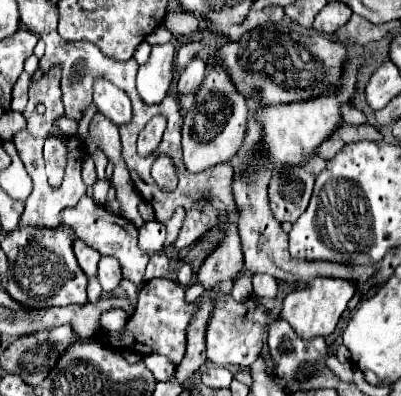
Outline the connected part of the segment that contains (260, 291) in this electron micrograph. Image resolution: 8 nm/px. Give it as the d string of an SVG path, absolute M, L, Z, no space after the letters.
M254 275L254 293L257 297L276 296L276 279L272 279L270 275Z

